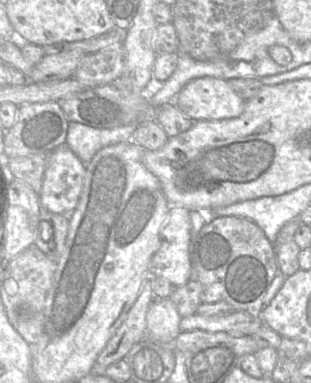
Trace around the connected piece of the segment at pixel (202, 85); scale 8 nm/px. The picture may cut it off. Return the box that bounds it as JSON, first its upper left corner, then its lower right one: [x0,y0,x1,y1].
[174,77,245,121]

